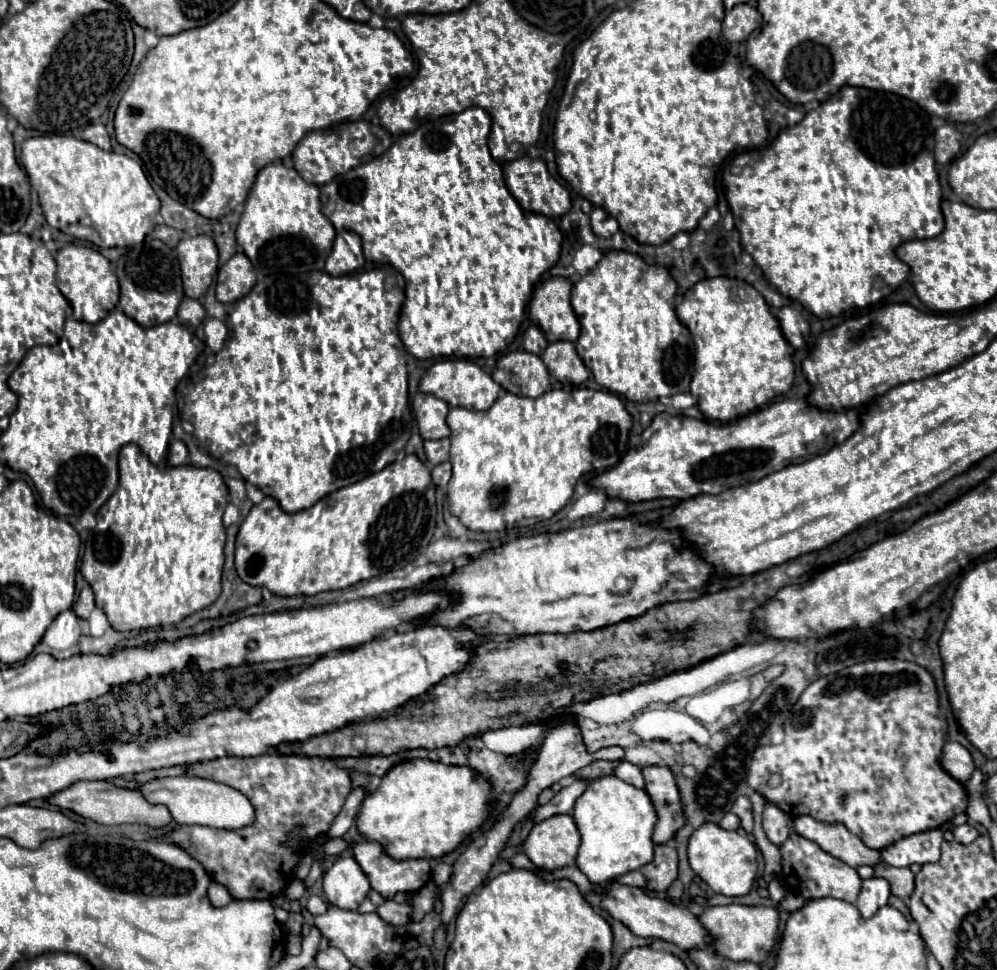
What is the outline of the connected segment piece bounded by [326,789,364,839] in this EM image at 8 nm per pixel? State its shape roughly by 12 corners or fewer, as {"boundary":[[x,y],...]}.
{"boundary":[[352,789],[342,811],[328,829],[328,837],[342,837],[364,799],[362,789]]}

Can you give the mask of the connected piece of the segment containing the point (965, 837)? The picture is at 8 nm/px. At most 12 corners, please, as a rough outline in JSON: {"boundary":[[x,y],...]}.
{"boundary":[[972,825],[952,827],[958,843],[972,843],[980,833]]}

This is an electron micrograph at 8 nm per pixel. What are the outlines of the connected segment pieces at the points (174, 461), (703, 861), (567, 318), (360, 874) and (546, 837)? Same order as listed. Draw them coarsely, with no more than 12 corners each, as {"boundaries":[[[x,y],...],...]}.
{"boundaries":[[[182,441],[170,443],[168,465],[188,463],[188,449]],[[704,823],[688,841],[692,871],[726,897],[750,893],[756,845]],[[552,277],[534,291],[530,319],[550,343],[576,341],[572,285]],[[352,857],[324,873],[328,903],[356,911],[370,881]],[[572,815],[532,827],[524,853],[546,871],[572,865],[580,831]]]}

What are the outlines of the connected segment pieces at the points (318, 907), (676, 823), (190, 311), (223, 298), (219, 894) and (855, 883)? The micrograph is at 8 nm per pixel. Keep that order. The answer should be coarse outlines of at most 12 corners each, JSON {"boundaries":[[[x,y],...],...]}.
{"boundaries":[[[310,895],[306,909],[312,915],[326,911],[326,901]],[[644,767],[658,813],[654,841],[668,843],[684,823],[674,773]],[[184,297],[178,307],[180,323],[198,327],[206,311],[200,301]],[[244,253],[220,267],[216,299],[234,303],[248,295],[256,273]],[[212,883],[208,889],[214,907],[224,907],[232,901],[226,887]],[[790,833],[780,881],[806,899],[858,899],[862,879]]]}

